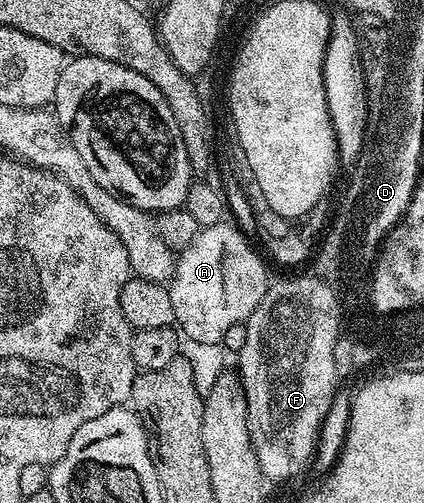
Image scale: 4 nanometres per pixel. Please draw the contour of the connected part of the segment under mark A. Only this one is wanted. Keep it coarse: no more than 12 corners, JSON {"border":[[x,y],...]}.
{"border":[[228,221],[179,252],[167,284],[185,340],[220,343],[269,286]]}

